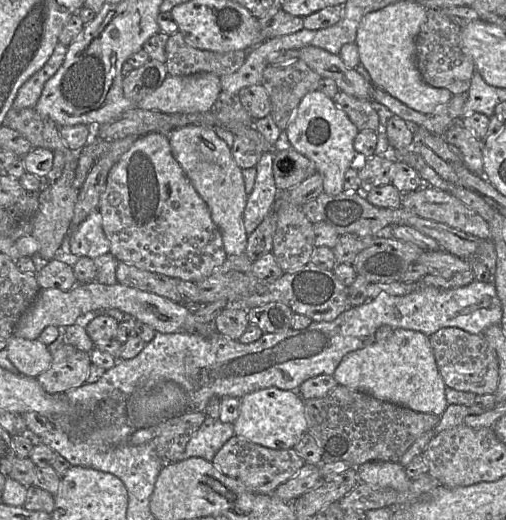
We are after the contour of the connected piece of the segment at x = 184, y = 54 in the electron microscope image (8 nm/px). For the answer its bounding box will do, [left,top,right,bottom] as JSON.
[166,31,250,76]

